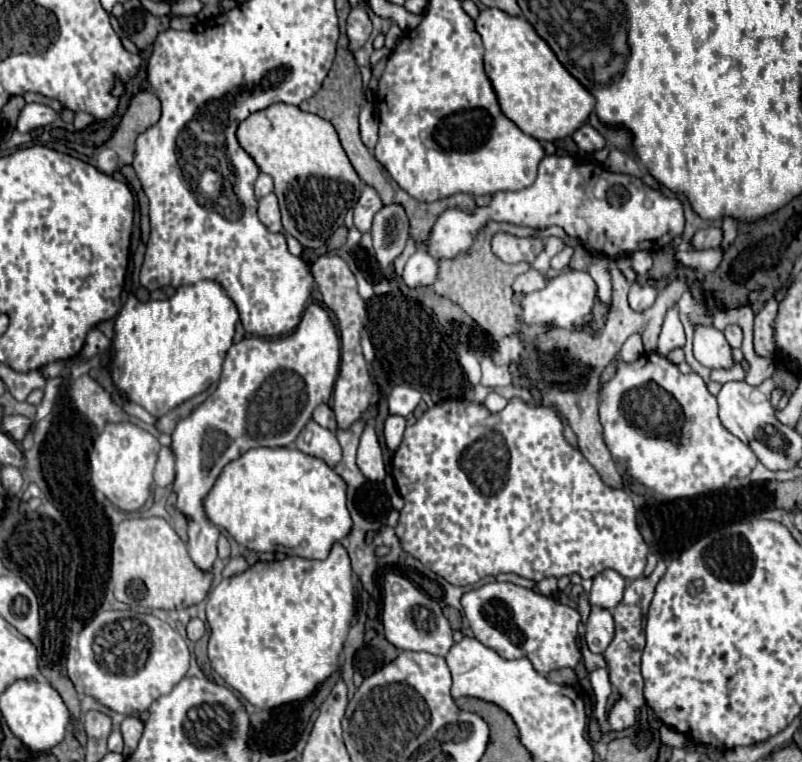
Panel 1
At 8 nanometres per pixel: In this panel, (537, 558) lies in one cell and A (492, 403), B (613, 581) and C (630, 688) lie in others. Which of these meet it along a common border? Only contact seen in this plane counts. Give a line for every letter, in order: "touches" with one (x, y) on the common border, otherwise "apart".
A: touches (492, 412)
B: touches (613, 570)
C: touches (636, 578)

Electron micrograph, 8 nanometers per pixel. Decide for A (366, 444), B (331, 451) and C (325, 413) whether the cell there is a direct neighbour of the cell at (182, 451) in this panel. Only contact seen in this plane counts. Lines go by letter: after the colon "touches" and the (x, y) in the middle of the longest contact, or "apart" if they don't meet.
A: apart
B: touches (300, 430)
C: touches (317, 406)

